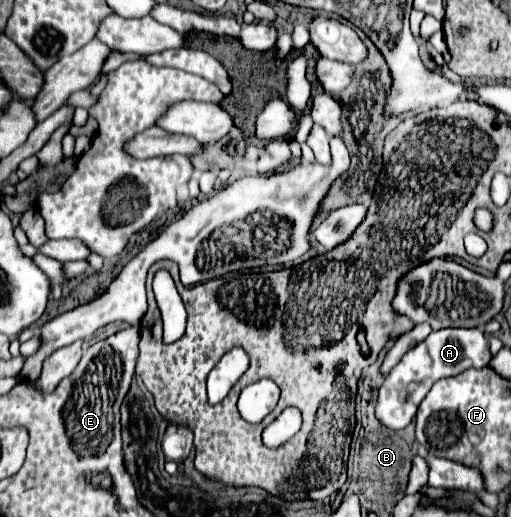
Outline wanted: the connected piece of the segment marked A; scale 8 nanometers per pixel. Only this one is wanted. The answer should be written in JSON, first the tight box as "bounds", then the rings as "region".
{"bounds":[377,328,489,430],"region":[[[445,328],[431,332],[421,344],[409,350],[385,378],[379,388],[377,418],[391,430],[403,430],[415,418],[417,408],[431,390],[433,382],[447,376],[457,376],[467,368],[485,368],[489,366],[489,360],[489,340],[479,328]]]}

